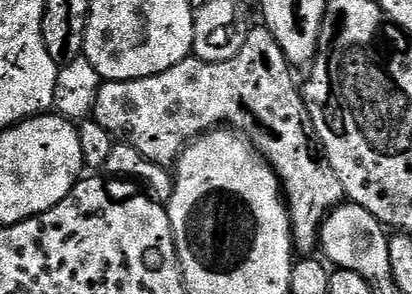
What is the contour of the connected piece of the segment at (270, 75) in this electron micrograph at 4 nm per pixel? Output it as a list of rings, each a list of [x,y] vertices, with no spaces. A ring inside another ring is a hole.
[[[264,26],[251,27],[248,38],[244,42],[244,46],[240,46],[240,54],[236,54],[236,58],[228,58],[228,62],[204,62],[197,58],[191,58],[180,62],[176,66],[172,66],[172,70],[164,70],[164,74],[156,74],[152,78],[140,78],[139,80],[111,80],[103,83],[102,88],[98,92],[96,98],[96,106],[92,113],[92,120],[99,123],[104,130],[110,132],[110,135],[122,142],[129,142],[132,147],[140,152],[146,159],[150,159],[152,163],[159,166],[166,164],[173,165],[178,157],[182,155],[187,144],[198,139],[199,136],[217,129],[219,126],[229,126],[231,129],[237,130],[245,134],[252,141],[255,148],[266,157],[267,164],[273,168],[274,173],[282,182],[284,189],[284,199],[290,209],[290,222],[294,229],[294,247],[299,253],[310,254],[310,252],[319,247],[320,233],[322,223],[326,220],[326,215],[332,209],[343,203],[344,193],[342,191],[342,183],[340,178],[336,178],[336,174],[332,170],[329,160],[325,159],[320,151],[319,145],[316,143],[313,127],[310,123],[310,115],[306,109],[306,102],[302,98],[302,90],[299,81],[294,81],[295,69],[292,67],[290,60],[284,54],[284,50],[280,50],[280,42],[276,42],[274,35]]]

